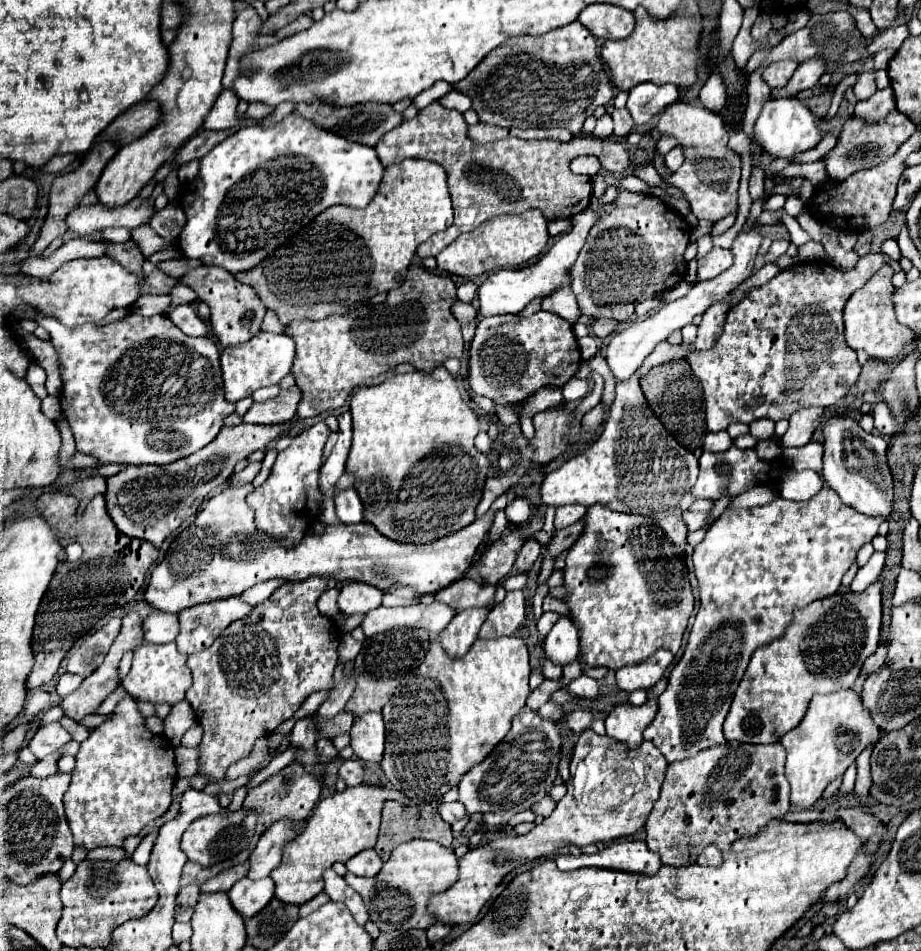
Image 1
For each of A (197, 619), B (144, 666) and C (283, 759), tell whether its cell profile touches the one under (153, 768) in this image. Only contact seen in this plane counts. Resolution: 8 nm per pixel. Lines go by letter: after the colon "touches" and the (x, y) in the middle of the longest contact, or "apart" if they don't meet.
A: apart
B: touches (132, 697)
C: apart

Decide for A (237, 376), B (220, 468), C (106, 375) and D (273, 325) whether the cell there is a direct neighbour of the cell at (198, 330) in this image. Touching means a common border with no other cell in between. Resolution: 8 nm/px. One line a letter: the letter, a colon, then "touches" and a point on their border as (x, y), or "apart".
A: apart
B: apart
C: touches (184, 332)
D: apart

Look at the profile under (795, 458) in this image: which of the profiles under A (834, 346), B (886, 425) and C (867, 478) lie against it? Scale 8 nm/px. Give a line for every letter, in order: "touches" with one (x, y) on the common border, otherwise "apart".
A: apart
B: apart
C: touches (822, 458)

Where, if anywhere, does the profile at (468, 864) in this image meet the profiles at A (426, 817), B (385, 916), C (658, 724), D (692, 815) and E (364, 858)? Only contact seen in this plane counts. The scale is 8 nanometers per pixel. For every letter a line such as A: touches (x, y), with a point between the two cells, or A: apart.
A: apart
B: touches (443, 891)
C: touches (658, 749)
D: touches (658, 798)
E: apart

